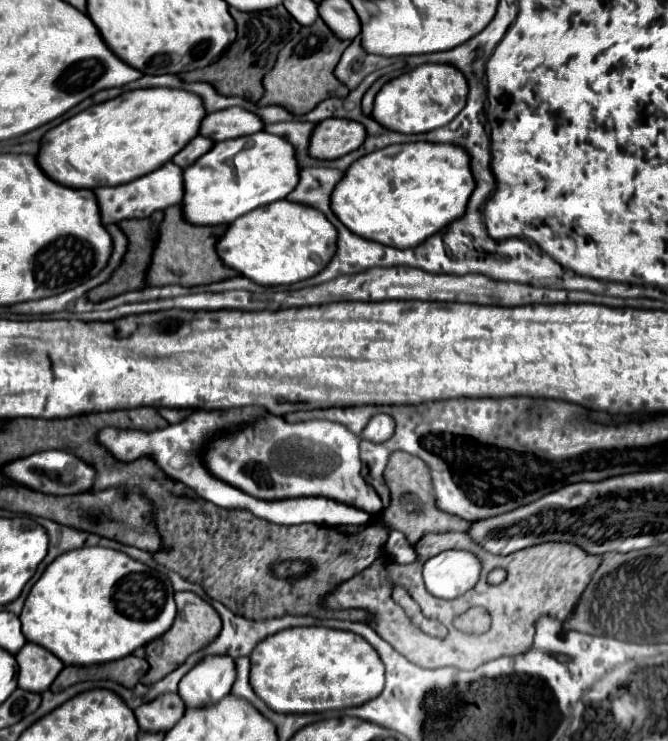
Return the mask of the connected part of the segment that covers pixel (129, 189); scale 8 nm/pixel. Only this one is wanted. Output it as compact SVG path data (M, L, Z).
M167 161L159 169L151 171L149 175L143 175L143 177L131 181L131 183L117 185L117 187L99 187L99 189L95 189L93 193L97 197L101 223L109 225L109 223L119 223L123 219L141 219L141 217L145 219L155 211L177 205L183 197L183 175L181 173L183 173L181 167Z

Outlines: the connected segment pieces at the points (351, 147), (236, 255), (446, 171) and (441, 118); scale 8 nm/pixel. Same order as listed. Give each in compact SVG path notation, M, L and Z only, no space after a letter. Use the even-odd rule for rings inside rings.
M327 119L315 125L309 137L309 155L313 159L339 159L355 151L365 139L361 123L347 119Z
M275 201L235 219L217 241L217 255L223 265L239 271L257 285L291 285L317 275L335 253L335 227L313 207Z
M445 143L389 145L357 159L335 185L331 209L355 235L397 247L417 247L433 233L459 219L475 189L467 153Z
M429 63L383 85L383 89L375 97L371 117L389 131L405 135L427 133L447 125L465 107L465 99L467 81L463 73L451 65Z

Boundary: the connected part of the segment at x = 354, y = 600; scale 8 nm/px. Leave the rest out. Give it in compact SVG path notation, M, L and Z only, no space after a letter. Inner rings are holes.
M431 533L431 535L425 535L419 541L419 545L415 545L415 551L419 553L421 559L428 559L448 549L475 551L475 555L479 555L481 563L483 563L483 575L481 575L479 583L471 591L461 595L459 599L453 599L453 601L437 599L425 589L421 571L403 571L403 569L419 569L419 563L399 565L399 563L391 561L387 567L371 567L371 571L361 571L355 577L351 577L349 581L339 583L337 591L331 591L323 599L323 607L331 609L331 611L355 609L355 607L367 609L375 617L371 627L375 627L375 631L379 631L379 635L387 643L391 643L399 653L403 653L407 659L413 659L413 663L419 663L421 667L453 665L459 669L475 669L477 665L483 665L497 657L519 655L519 653L527 651L533 643L535 623L539 617L551 615L559 621L565 621L569 617L569 613L573 611L573 607L577 605L583 589L591 581L591 575L595 573L595 569L601 563L599 555L587 555L583 549L579 549L571 543L541 543L539 547L529 547L529 549L511 553L507 557L493 555L493 553L485 551L467 533L441 533L441 535ZM499 565L505 565L507 579L499 585L491 585L487 581L487 575L493 569L497 569ZM387 571L391 571L391 575L395 575L395 579L399 579L399 585L403 585L403 577L405 577L407 591L421 605L423 615L427 615L431 619L439 619L445 627L449 627L449 635L445 639L437 639L437 637L423 633L419 627L415 627L407 619L405 611L391 597L395 583L391 581ZM475 605L481 605L491 613L493 627L483 635L469 635L469 633L455 631L455 627L451 627L453 619L463 615L467 609L471 609Z

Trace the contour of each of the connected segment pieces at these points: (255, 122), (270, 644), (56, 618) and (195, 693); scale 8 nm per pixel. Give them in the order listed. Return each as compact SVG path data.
M229 107L229 109L205 115L199 125L199 135L209 137L211 141L225 141L225 139L251 135L261 129L263 129L263 123L257 115L241 107Z
M293 627L255 647L251 685L275 713L341 711L375 699L385 687L385 667L377 651L355 633L329 627Z
M81 547L59 555L45 569L43 577L33 585L19 619L25 639L47 647L65 665L109 663L131 655L135 649L151 643L171 627L177 615L173 595L175 589L167 575L147 567L145 563L115 549Z
M227 655L207 657L195 665L179 683L179 697L185 707L207 707L231 693L235 683L235 663Z

